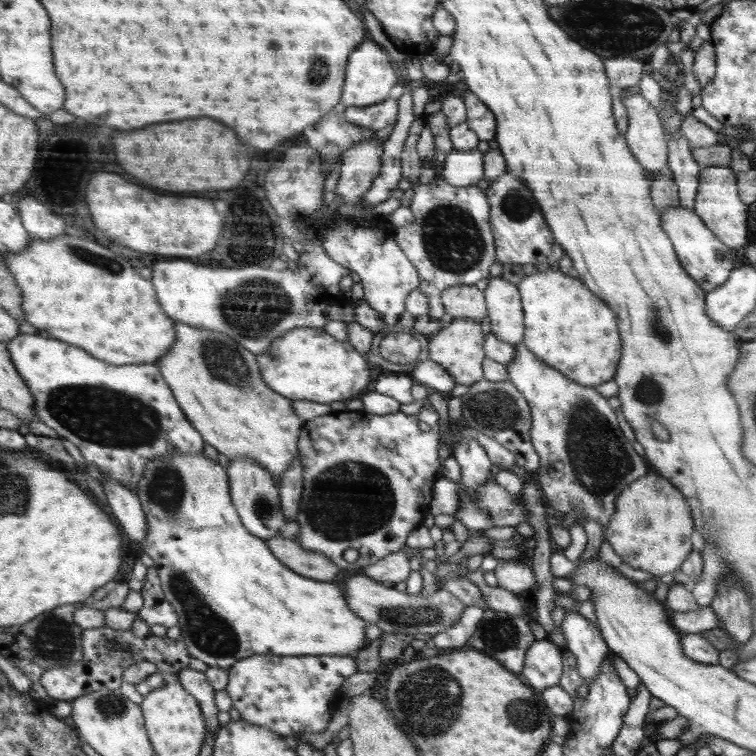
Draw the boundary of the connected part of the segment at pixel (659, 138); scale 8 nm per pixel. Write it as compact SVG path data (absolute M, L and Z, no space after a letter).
M640 93L622 97L628 114L628 128L623 134L636 160L654 180L664 167L668 167L669 146L660 124L658 111Z

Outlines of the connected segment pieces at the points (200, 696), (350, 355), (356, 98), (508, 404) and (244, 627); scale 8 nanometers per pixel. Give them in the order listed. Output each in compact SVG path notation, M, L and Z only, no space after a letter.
M186 667L180 670L180 685L191 694L199 704L204 718L207 718L207 732L217 733L221 727L218 721L219 709L215 704L216 690L208 683L204 672Z
M296 328L271 344L268 352L257 356L263 380L280 396L309 400L318 404L334 404L344 398L362 394L372 382L372 372L358 350L346 342L338 342L320 328Z
M374 40L364 41L364 44L359 44L356 47L355 52L348 59L346 86L342 100L344 106L368 107L388 98L390 88L398 82L388 55L381 46L376 46Z
M482 379L472 385L462 396L462 415L459 423L464 424L490 438L493 438L514 453L516 467L514 472L521 476L533 476L539 470L539 456L531 441L532 416L529 404L524 395L510 382L490 382Z
M177 449L177 452L162 455L160 458L152 460L151 466L148 466L143 483L140 483L138 493L148 518L148 535L146 535L146 539L142 542L143 550L151 556L155 561L155 565L159 568L162 584L167 594L166 597L174 604L175 611L180 617L179 627L181 634L179 638L186 645L190 656L202 660L208 667L230 669L236 663L239 663L239 660L247 659L254 655L272 653L280 656L354 656L354 654L366 646L366 622L353 610L352 612L348 610L351 606L344 608L344 596L342 596L340 586L328 584L328 582L314 582L310 578L300 576L300 573L288 568L287 565L275 556L266 539L261 539L259 536L254 536L251 532L248 532L242 518L239 516L238 509L231 500L230 478L227 476L227 470L218 461L212 461L212 459L204 455L203 451L194 454L182 454Z

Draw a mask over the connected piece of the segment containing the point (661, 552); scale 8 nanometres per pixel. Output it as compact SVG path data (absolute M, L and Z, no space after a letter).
M650 473L635 481L636 484L620 496L620 508L615 508L616 520L608 523L605 538L630 568L644 570L655 578L674 573L692 552L690 534L695 528L695 519L691 503L671 481L658 474Z

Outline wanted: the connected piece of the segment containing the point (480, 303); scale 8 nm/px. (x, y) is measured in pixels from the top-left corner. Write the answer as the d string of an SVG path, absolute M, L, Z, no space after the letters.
M475 285L447 288L442 294L443 306L454 319L482 321L487 316L484 292Z

